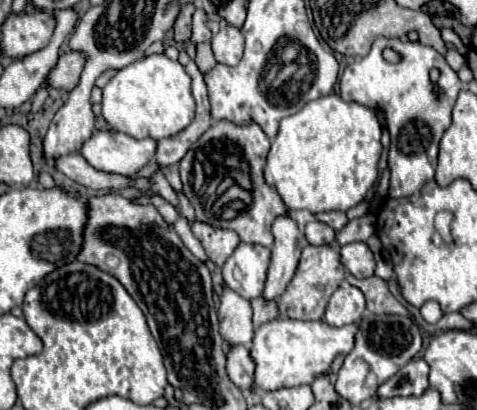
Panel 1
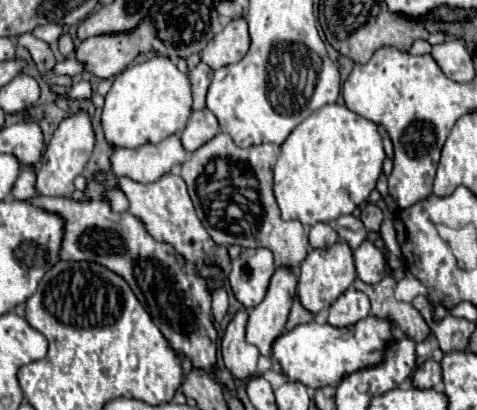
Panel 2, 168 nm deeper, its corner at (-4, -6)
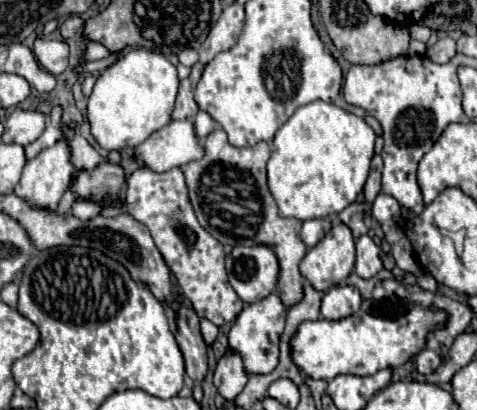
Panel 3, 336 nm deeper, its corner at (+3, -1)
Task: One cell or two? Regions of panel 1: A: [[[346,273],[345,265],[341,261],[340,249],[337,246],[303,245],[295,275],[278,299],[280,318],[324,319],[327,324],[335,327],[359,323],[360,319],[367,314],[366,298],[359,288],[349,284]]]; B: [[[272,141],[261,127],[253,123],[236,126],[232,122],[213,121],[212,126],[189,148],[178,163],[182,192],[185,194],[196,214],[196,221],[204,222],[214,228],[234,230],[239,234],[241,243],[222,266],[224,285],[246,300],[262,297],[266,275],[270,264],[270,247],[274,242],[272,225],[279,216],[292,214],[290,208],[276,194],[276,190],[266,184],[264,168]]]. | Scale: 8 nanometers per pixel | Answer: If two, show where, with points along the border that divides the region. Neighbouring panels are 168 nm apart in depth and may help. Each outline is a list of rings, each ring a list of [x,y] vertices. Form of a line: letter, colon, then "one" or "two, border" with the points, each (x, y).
A: two, border (345, 279), (340, 282), (328, 299), (323, 312), (324, 318)
B: two, border (241, 241), (259, 243), (269, 247)

